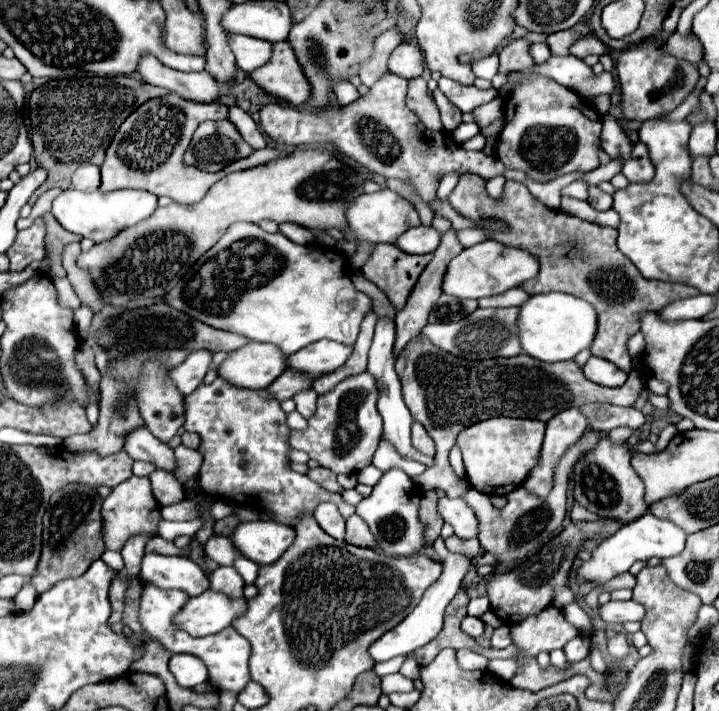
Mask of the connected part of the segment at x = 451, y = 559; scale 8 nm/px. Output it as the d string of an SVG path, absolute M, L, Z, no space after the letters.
M437 538L435 544L433 544L433 548L435 548L435 552L437 552L437 556L439 556L439 560L441 560L441 564L443 564L443 572L441 572L439 580L427 588L427 592L423 594L421 602L415 606L415 610L413 610L411 614L407 614L407 618L405 618L399 626L395 626L395 628L391 628L389 632L385 632L385 634L379 638L379 642L375 642L375 644L369 648L369 654L371 654L371 658L375 658L375 662L384 662L398 655L407 656L415 652L417 648L425 646L431 638L435 638L435 636L441 632L441 628L443 628L443 612L445 612L447 604L451 602L451 598L461 590L463 578L465 578L465 574L469 572L471 564L473 564L473 558L469 558L469 556L465 556L465 554L449 552L449 550L445 548L443 538Z

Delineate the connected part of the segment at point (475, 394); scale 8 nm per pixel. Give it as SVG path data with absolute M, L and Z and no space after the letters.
M417 336L415 340L411 340L397 356L395 370L403 384L403 398L413 420L421 422L437 444L435 466L427 468L421 476L415 476L411 480L423 492L443 490L449 498L459 498L469 488L463 482L459 482L459 478L455 476L455 472L447 462L447 456L459 432L469 424L495 416L537 418L541 422L547 422L557 410L565 410L569 406L581 406L585 402L631 406L643 388L641 372L637 370L629 374L623 386L605 388L589 382L575 360L567 360L567 362L569 364L561 364L561 362L543 364L527 354L519 354L513 358L463 360L435 348L425 338Z

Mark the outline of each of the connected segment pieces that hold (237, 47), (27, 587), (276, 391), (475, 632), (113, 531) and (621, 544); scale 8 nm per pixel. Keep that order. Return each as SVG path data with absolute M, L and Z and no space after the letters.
M227 34L227 44L235 54L237 66L251 74L271 58L271 42L243 34Z
M25 582L23 588L19 590L19 594L15 596L15 606L17 606L17 610L19 610L19 612L27 612L27 610L31 610L33 604L35 604L35 598L37 598L35 588L31 588L31 584Z
M285 370L275 382L267 386L267 394L279 402L291 398L295 392L301 392L303 388L309 388L311 380L307 376L301 376L299 372Z
M465 618L465 620L461 622L461 630L467 632L469 636L473 636L473 638L481 636L481 634L483 634L483 628L485 628L485 624L483 624L479 618Z
M131 476L129 480L115 486L113 492L105 498L101 512L103 512L103 522L107 528L105 530L105 546L115 552L121 552L123 544L135 534L157 536L157 526L163 520L159 504L151 494L149 478L139 478L139 476Z
M647 512L645 516L641 516L639 520L625 524L619 528L619 532L615 532L613 536L605 538L593 552L591 558L587 562L583 562L577 572L575 578L577 582L591 582L595 586L603 586L607 584L607 580L611 580L617 574L627 572L637 560L649 560L653 556L657 558L669 558L669 556L677 556L683 548L685 548L685 538L687 534L675 526L669 520L659 520L655 518L651 512Z

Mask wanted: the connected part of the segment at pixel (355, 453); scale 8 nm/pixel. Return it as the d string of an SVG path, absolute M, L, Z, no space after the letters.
M357 374L339 382L327 394L317 398L317 410L307 420L305 430L291 430L289 446L303 450L319 466L333 470L335 474L359 474L371 464L371 458L377 450L377 444L383 434L381 416L375 408L377 388L371 376Z

